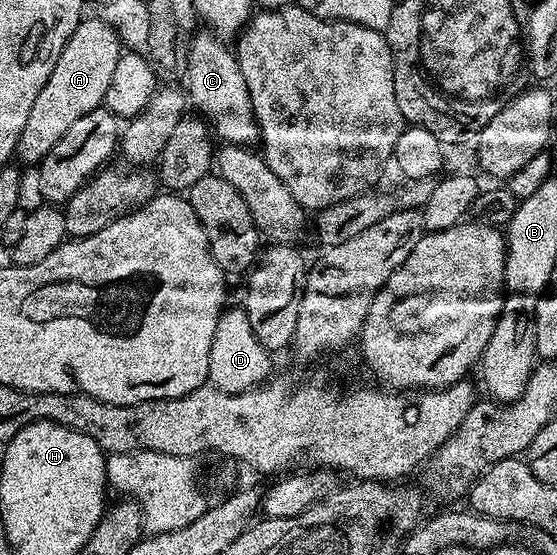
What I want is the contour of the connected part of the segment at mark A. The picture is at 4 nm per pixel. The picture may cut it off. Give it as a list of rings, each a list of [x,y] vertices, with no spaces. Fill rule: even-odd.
[[[84,18],[73,30],[69,42],[65,42],[65,50],[61,50],[61,58],[57,58],[57,66],[53,66],[53,74],[49,74],[49,82],[41,86],[41,94],[33,102],[33,110],[29,110],[29,118],[25,122],[25,130],[21,130],[18,159],[23,159],[31,166],[38,165],[57,142],[85,114],[100,107],[107,99],[109,82],[113,78],[113,70],[117,70],[117,58],[121,51],[121,41],[115,27],[107,24],[102,18]]]

